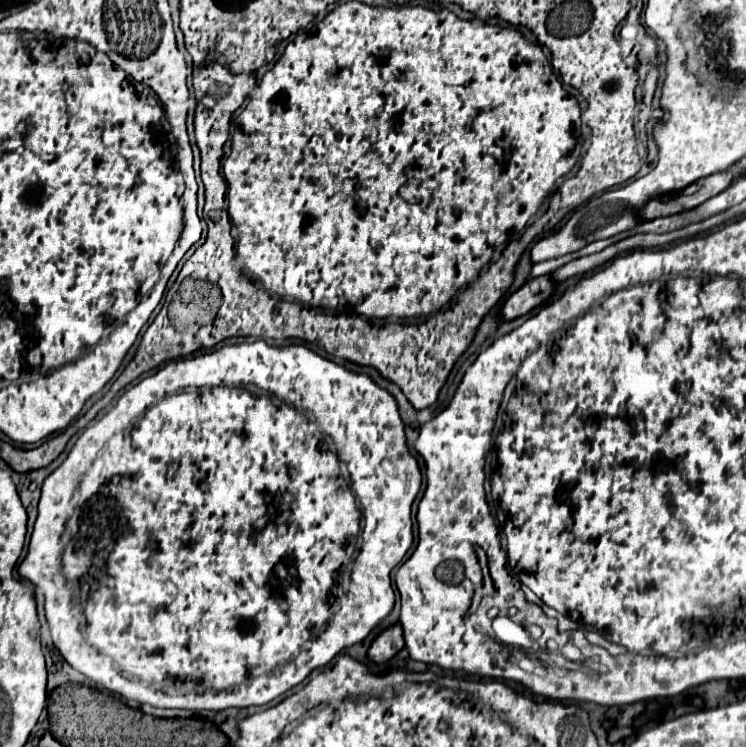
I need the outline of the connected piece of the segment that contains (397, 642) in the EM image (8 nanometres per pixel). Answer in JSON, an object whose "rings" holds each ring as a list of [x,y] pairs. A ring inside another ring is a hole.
{"rings":[[[393,625],[387,631],[383,631],[381,635],[377,635],[377,639],[371,643],[371,647],[369,647],[369,659],[375,661],[375,663],[385,663],[393,655],[397,655],[401,649],[403,649],[401,627]]]}

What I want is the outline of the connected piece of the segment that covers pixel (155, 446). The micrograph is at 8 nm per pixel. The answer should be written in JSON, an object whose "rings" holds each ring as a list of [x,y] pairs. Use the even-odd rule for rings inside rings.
{"rings":[[[264,340],[227,345],[193,359],[167,363],[163,369],[125,391],[117,405],[109,409],[101,421],[81,433],[67,459],[43,483],[39,517],[33,527],[27,557],[19,565],[19,577],[31,581],[43,591],[45,617],[55,649],[73,669],[103,689],[117,693],[123,699],[149,703],[163,709],[221,711],[227,707],[265,705],[299,685],[313,669],[325,667],[343,649],[361,643],[383,619],[389,617],[395,607],[391,571],[401,563],[413,545],[411,505],[421,489],[421,483],[423,475],[417,459],[409,453],[397,401],[369,375],[349,371],[343,365],[319,357],[303,345],[271,347]],[[359,536],[363,541],[355,541]],[[283,551],[295,551],[295,563],[287,563],[287,571],[283,571],[285,565],[281,563]],[[338,585],[343,589],[340,597],[337,597]]]}

